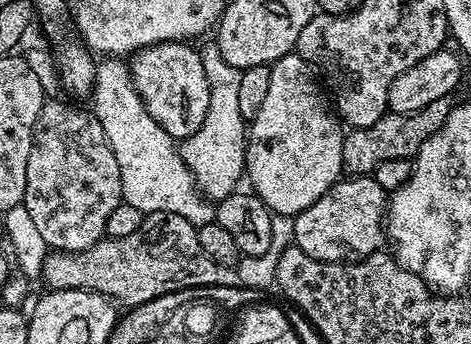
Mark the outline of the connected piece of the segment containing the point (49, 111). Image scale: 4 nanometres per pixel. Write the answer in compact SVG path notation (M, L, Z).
M60 98L49 99L42 106L38 114L38 122L32 131L32 145L30 146L30 162L26 162L26 190L23 204L30 214L30 222L34 222L34 230L38 230L40 244L58 252L77 252L94 246L98 241L105 239L106 218L110 218L114 206L122 203L122 178L118 174L118 162L114 159L114 150L110 150L110 142L106 142L106 130L102 130L102 122L93 116L87 107L75 108L72 104L63 104Z

